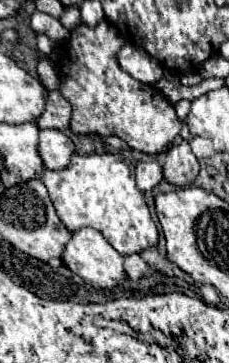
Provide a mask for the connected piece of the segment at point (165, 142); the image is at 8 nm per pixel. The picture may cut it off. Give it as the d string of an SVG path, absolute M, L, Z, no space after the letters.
M102 21L94 29L80 23L72 31L70 43L60 45L64 51L64 57L58 63L62 81L60 93L72 105L70 129L82 135L116 135L132 149L148 155L164 153L176 141L182 123L176 117L174 105L158 89L132 79L120 69L116 53L120 51L122 43L124 39L118 35L116 27Z

